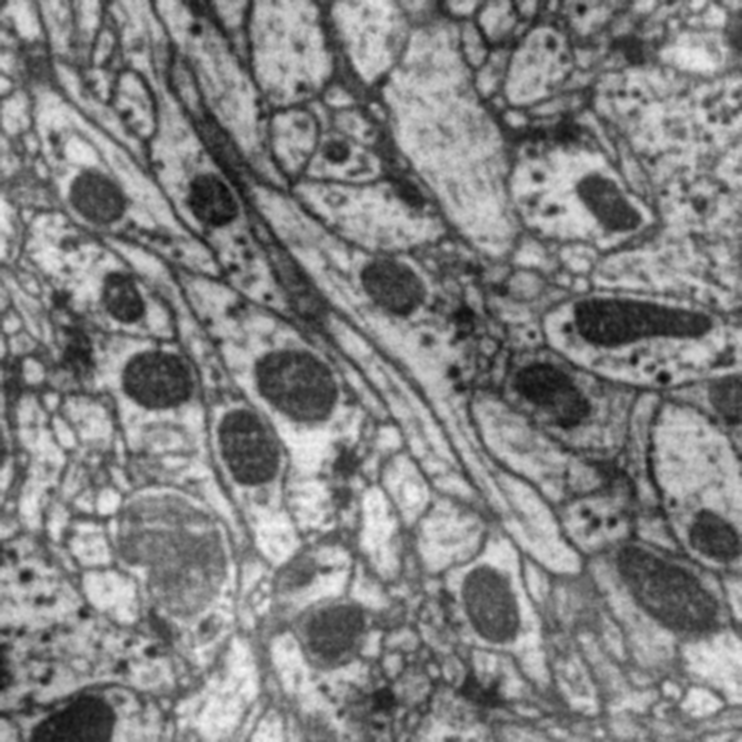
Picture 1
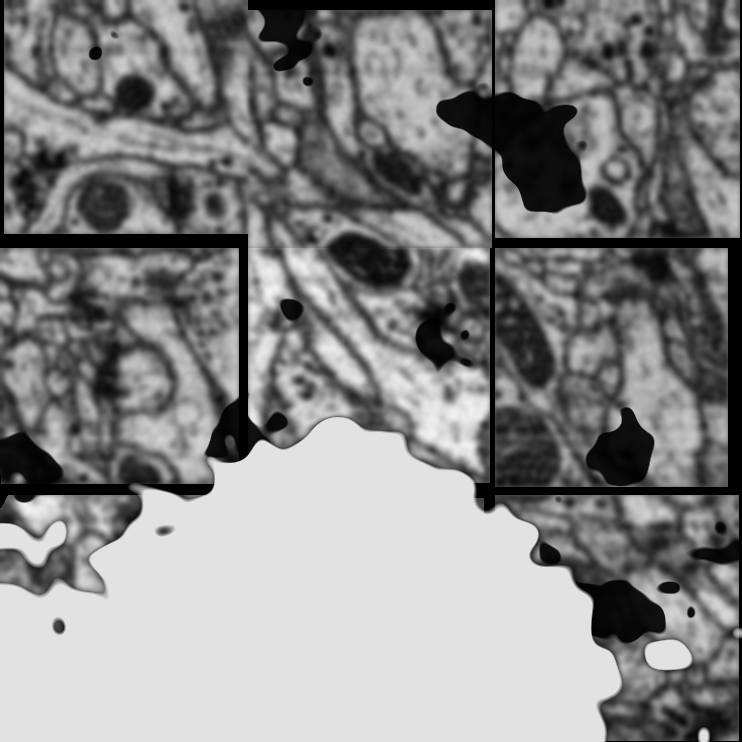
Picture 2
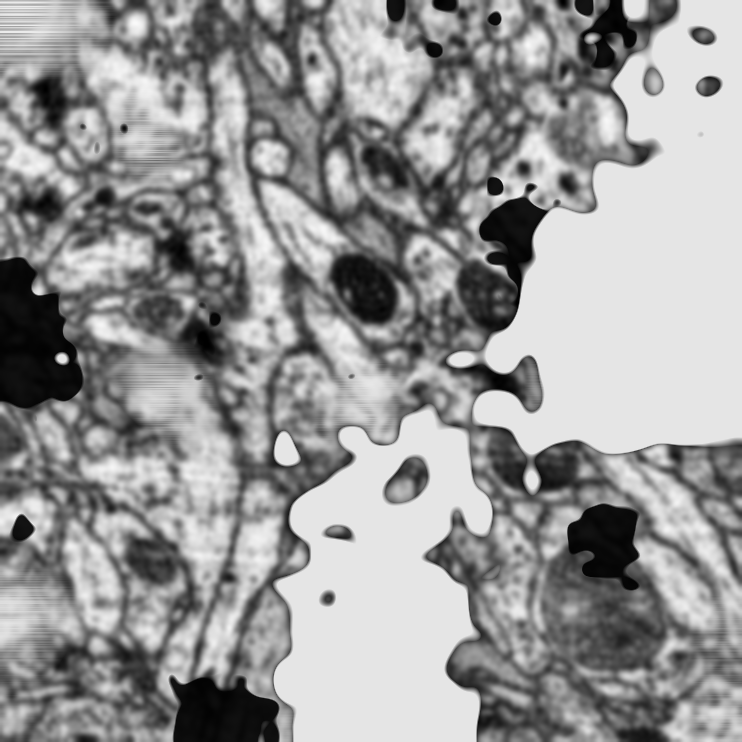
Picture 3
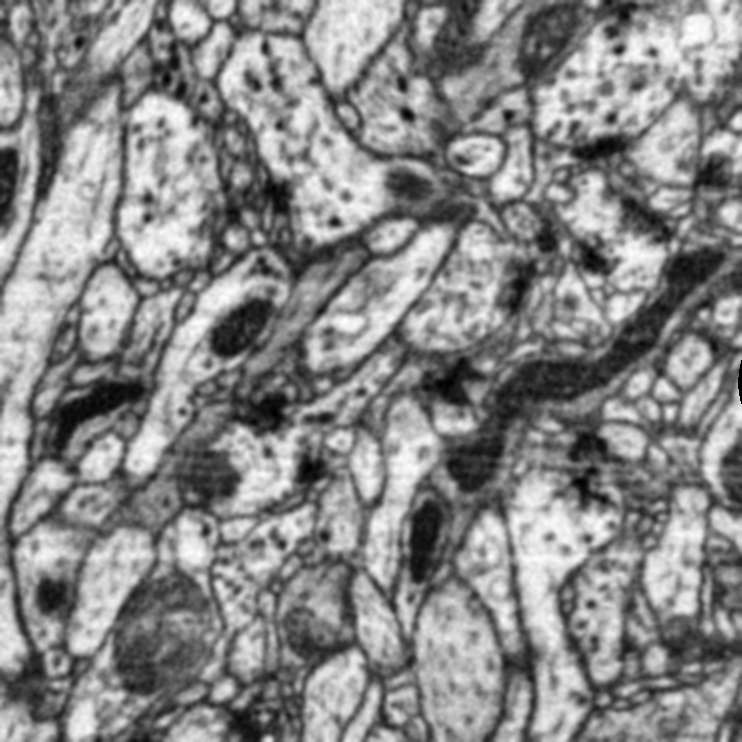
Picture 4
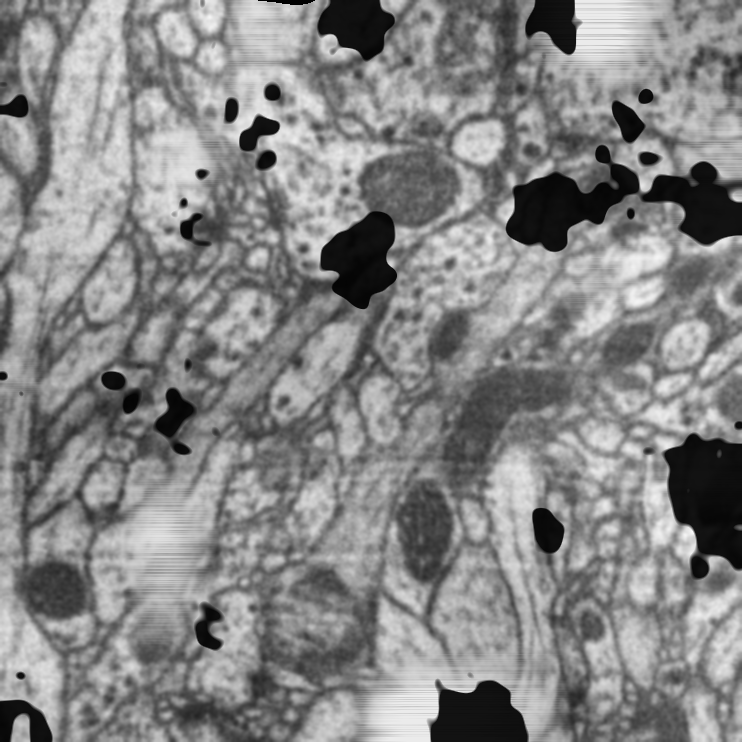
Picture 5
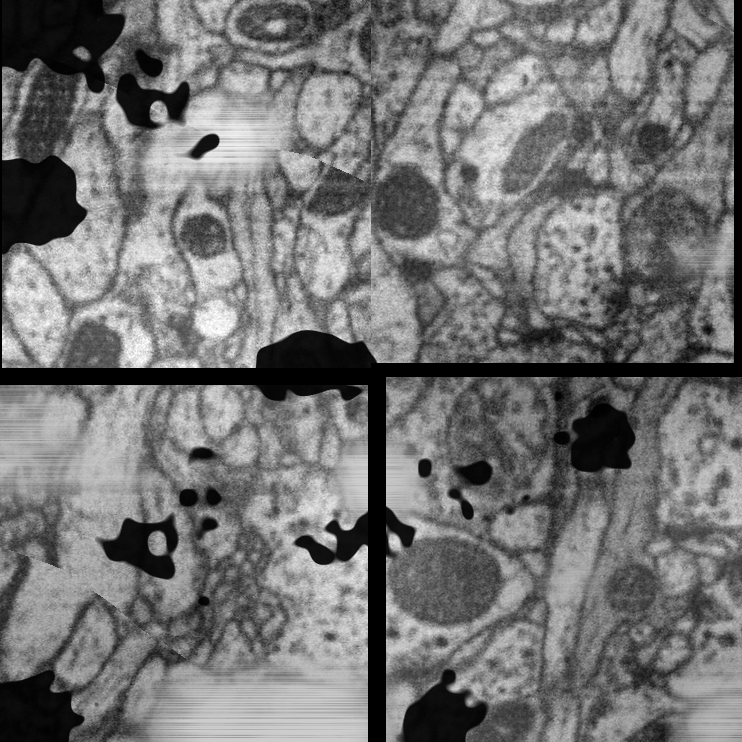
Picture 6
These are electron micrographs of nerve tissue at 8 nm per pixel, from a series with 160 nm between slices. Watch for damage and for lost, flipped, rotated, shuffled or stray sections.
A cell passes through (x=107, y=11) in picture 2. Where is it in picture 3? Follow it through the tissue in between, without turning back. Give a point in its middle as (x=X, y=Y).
(x=133, y=28)

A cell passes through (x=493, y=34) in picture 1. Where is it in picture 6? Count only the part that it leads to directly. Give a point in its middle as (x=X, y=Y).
(x=221, y=410)

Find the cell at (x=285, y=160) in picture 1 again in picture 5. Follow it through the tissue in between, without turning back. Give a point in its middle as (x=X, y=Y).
(x=479, y=142)

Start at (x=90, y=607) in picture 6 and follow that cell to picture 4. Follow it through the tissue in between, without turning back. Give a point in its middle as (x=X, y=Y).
(x=108, y=304)

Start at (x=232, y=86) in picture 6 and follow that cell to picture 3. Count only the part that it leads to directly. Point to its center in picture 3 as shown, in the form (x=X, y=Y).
(x=100, y=438)

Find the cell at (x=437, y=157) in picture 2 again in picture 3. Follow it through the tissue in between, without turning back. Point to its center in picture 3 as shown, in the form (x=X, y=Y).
(x=384, y=71)

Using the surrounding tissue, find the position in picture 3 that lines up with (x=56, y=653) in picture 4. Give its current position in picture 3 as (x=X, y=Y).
(x=713, y=622)

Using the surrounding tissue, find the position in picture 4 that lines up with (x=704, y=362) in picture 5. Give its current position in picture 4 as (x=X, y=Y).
(x=704, y=368)

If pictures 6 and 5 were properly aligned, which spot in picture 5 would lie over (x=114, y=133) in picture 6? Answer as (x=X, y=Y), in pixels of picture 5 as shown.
(x=498, y=513)

